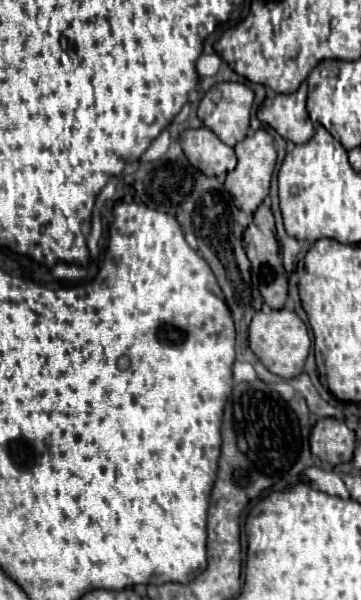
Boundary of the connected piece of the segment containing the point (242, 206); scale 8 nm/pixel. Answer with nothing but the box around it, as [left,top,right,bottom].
[225,128,277,216]

